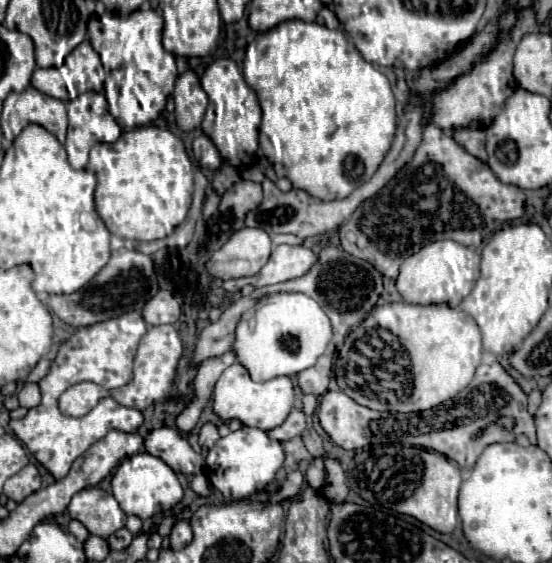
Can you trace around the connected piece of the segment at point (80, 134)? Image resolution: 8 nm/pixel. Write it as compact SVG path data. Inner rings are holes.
M85 92L79 94L75 100L67 102L67 112L69 112L69 132L67 132L67 142L65 150L69 156L69 164L73 168L85 168L89 160L89 150L97 142L115 142L122 133L117 126L115 118L107 110L107 100L103 94L97 92Z

